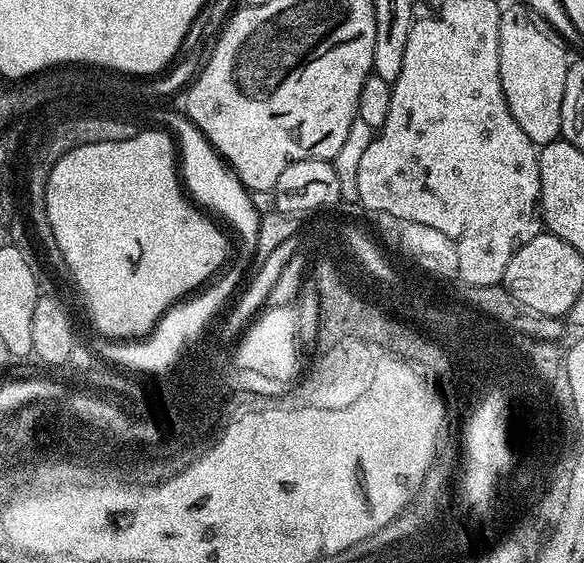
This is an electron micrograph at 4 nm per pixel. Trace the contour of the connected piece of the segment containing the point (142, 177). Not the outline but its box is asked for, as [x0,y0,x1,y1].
[47,128,226,339]

